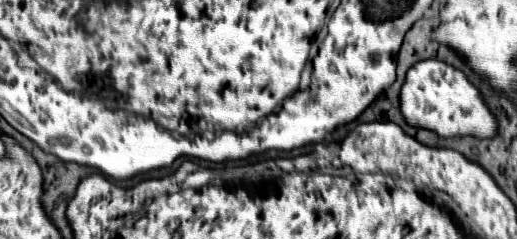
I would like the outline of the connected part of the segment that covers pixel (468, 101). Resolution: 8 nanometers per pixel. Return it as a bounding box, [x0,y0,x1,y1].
[401,60,497,138]

